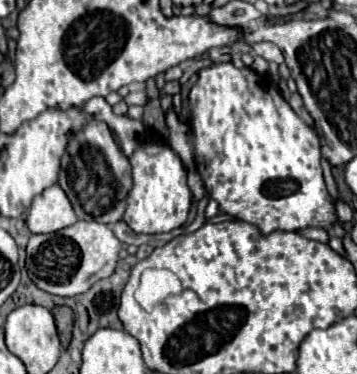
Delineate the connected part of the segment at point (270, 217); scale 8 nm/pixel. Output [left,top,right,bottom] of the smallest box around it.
[189,62,337,236]

